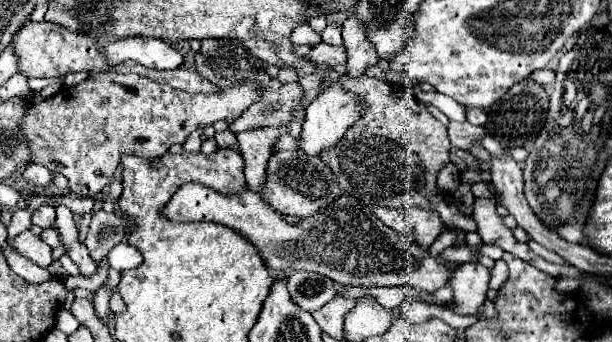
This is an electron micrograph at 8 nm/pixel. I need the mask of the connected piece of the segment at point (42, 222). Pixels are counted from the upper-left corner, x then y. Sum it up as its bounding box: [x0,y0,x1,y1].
[32,206,56,228]

